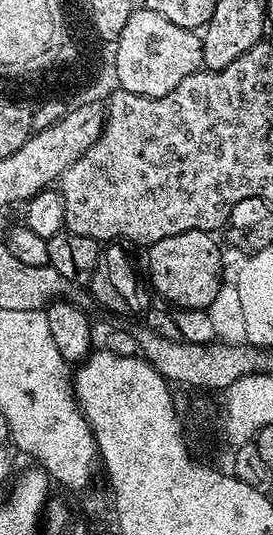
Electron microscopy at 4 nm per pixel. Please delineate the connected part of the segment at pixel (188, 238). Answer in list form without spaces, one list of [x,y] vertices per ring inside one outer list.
[[[189,230],[185,234],[173,234],[173,238],[161,238],[161,242],[150,245],[147,252],[147,272],[151,275],[151,284],[159,296],[164,296],[176,309],[210,309],[211,303],[219,296],[219,287],[223,284],[223,252],[219,249],[216,237],[210,232]]]

